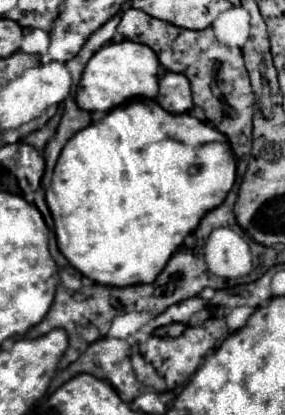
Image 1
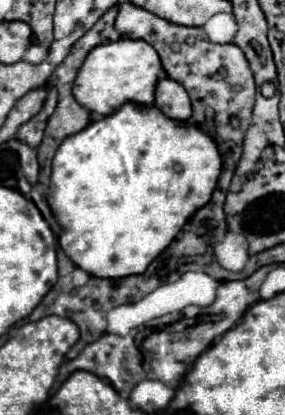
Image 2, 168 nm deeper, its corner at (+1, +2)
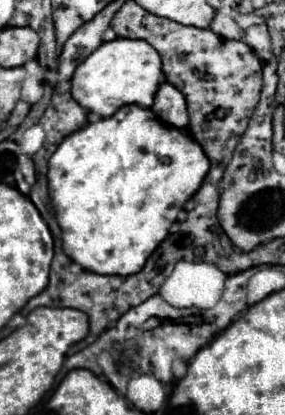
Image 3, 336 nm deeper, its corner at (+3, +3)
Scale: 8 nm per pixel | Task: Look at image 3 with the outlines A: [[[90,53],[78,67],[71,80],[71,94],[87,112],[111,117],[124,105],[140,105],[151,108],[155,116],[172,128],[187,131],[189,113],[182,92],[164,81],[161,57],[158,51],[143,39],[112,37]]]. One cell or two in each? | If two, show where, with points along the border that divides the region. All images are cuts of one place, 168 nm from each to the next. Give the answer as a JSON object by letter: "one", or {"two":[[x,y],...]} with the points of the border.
{"A":{"two":[[163,80],[154,93],[151,108]]}}

